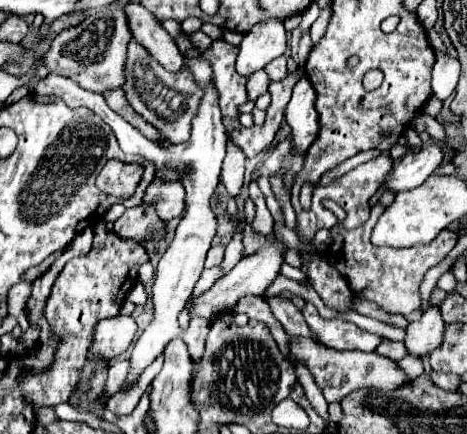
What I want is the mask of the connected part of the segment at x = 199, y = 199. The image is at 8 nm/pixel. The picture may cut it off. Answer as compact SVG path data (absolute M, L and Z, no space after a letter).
M179 32L179 36L175 38L175 44L181 52L181 56L185 58L187 62L187 68L189 72L193 74L193 80L199 82L199 88L203 90L203 98L201 98L201 104L199 104L199 110L195 114L195 120L193 120L193 130L191 130L191 138L183 144L177 144L177 146L157 146L153 140L145 138L139 130L135 130L127 120L123 120L119 114L115 114L105 98L97 92L89 92L85 88L79 88L79 84L75 84L73 80L69 78L63 78L63 76L47 76L45 80L41 80L37 86L35 86L35 92L37 94L49 94L49 96L59 96L63 100L67 100L67 106L71 108L89 108L93 110L97 116L101 116L109 126L111 130L115 132L117 140L119 140L119 146L125 154L141 154L145 158L151 158L157 168L159 166L177 166L179 170L187 168L187 178L181 180L181 184L185 186L185 214L177 226L177 232L175 232L175 240L171 242L171 246L167 248L167 252L163 254L157 270L155 270L155 282L153 282L153 292L151 292L151 300L153 300L153 318L151 318L151 324L143 330L143 334L139 336L133 352L131 352L131 364L129 364L129 374L123 382L123 386L119 388L121 392L129 390L133 382L137 382L137 378L141 376L141 372L163 352L163 348L169 344L169 340L173 340L175 336L183 334L187 346L189 346L189 352L193 356L193 360L199 360L203 356L203 348L205 348L205 338L207 338L211 323L209 320L204 318L191 319L189 328L185 332L181 332L179 328L179 322L177 322L177 316L179 312L185 308L187 300L191 298L191 292L203 272L203 262L205 262L205 254L207 250L211 248L211 242L215 238L215 228L217 228L217 218L211 210L211 196L215 194L215 188L219 184L219 176L221 176L221 164L223 164L223 158L225 158L225 146L227 146L227 132L225 132L225 126L223 126L223 114L221 114L221 108L219 108L219 94L215 90L215 84L213 84L213 68L209 64L209 60L203 58L203 52L191 42L191 36L187 32Z

